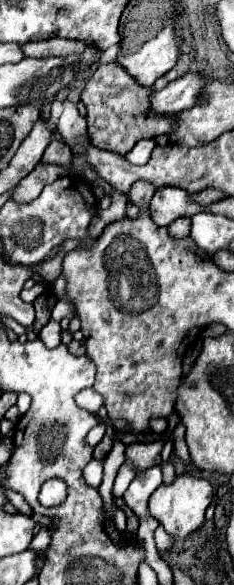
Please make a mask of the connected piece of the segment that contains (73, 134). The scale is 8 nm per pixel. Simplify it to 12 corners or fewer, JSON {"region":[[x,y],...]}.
{"region":[[73,102],[65,110],[57,130],[65,142],[87,134],[87,122]]}

